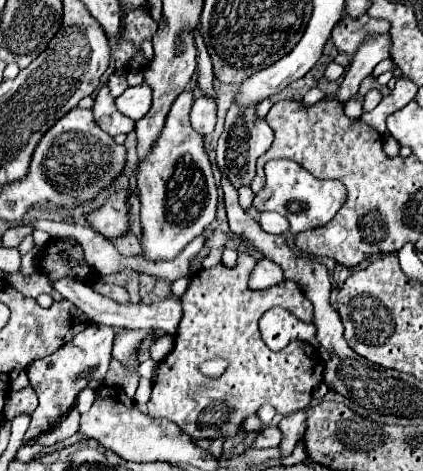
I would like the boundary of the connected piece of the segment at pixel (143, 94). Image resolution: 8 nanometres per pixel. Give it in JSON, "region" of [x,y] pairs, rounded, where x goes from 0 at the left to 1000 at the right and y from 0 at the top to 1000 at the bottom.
{"region":[[[348,176],[305,185],[286,206],[272,210],[272,219],[291,244],[310,248],[314,257],[329,257],[333,248],[348,244],[357,227],[357,185]]]}

